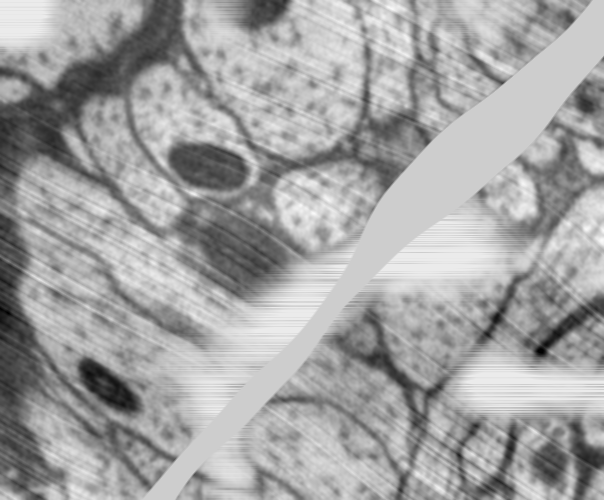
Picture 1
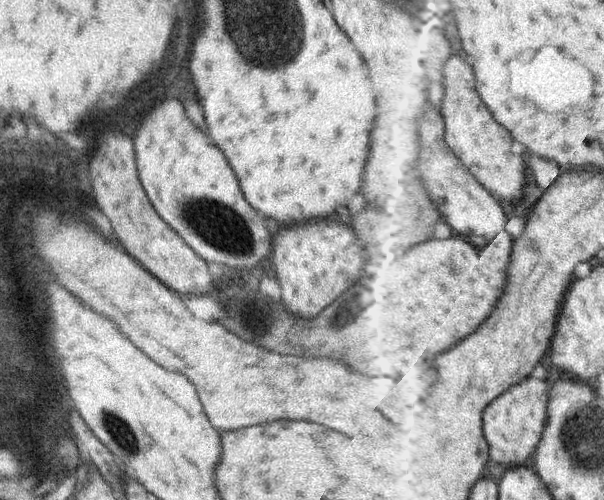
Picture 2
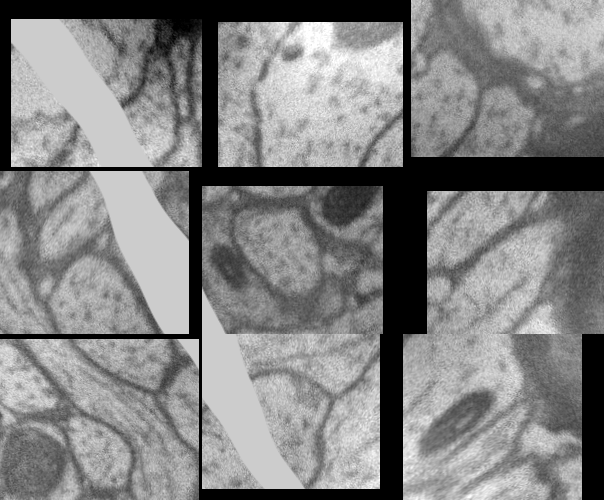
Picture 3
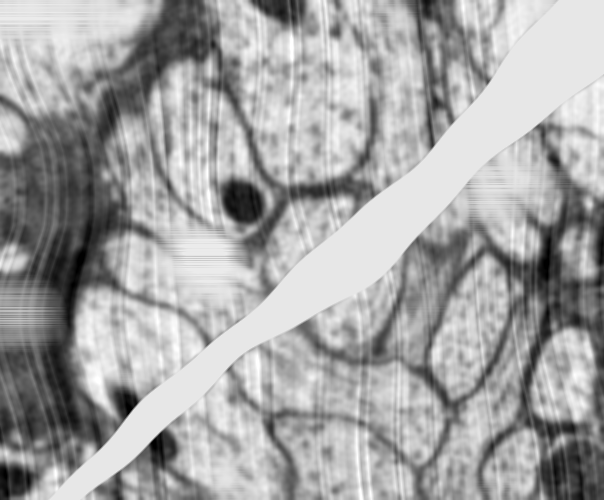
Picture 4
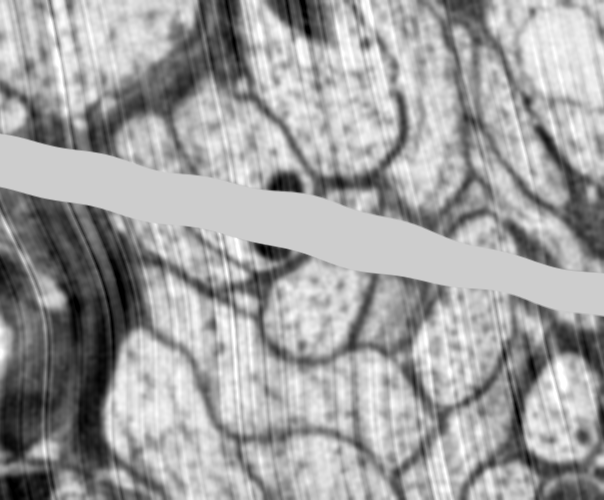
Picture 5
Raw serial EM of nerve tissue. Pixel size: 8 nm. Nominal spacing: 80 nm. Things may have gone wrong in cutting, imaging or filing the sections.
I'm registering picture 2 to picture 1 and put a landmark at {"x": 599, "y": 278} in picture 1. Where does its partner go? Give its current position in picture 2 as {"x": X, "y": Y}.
{"x": 590, "y": 234}

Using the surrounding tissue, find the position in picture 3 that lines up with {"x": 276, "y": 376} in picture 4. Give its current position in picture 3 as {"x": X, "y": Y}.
{"x": 339, "y": 348}

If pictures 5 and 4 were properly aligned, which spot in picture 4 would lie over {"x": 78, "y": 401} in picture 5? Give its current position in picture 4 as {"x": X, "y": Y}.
{"x": 53, "y": 356}

